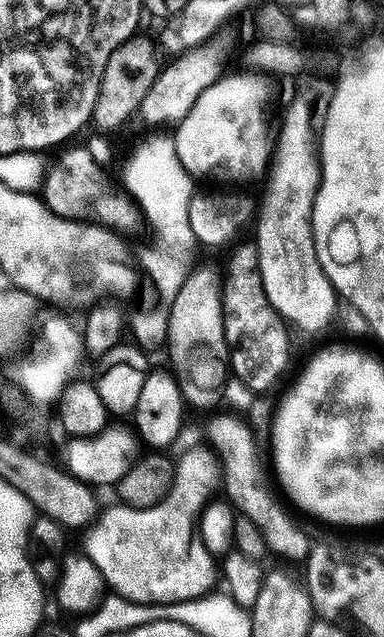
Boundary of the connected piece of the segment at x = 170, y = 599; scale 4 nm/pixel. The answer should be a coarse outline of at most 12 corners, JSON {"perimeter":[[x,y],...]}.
{"perimeter":[[213,450],[177,456],[148,509],[103,510],[84,553],[113,594],[201,599],[220,571],[200,537]]}

